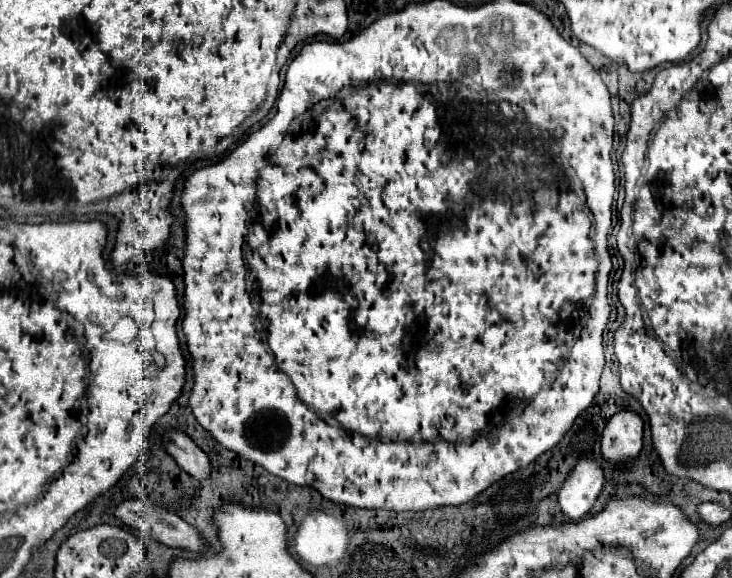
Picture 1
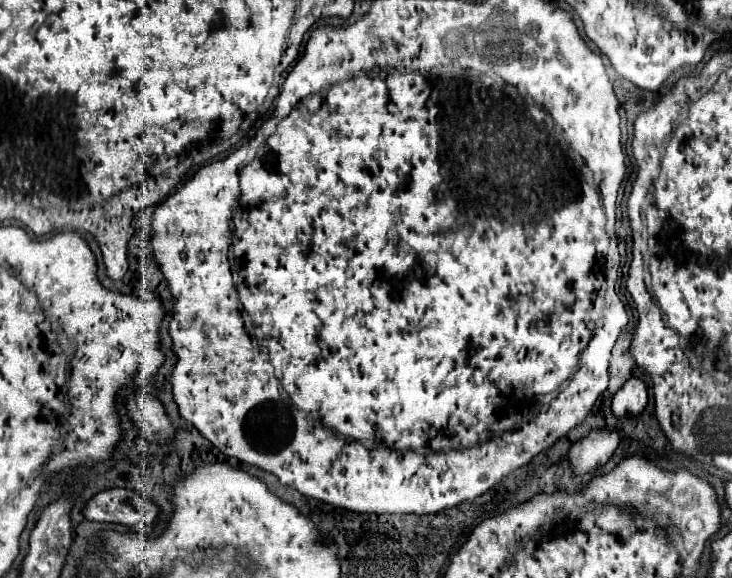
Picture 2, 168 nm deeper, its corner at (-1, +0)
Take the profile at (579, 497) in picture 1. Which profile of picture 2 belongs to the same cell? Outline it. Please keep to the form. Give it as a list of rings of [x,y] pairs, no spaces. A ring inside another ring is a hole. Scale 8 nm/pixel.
[[[594,429],[570,447],[570,463],[576,475],[586,475],[602,467],[620,443],[618,429]]]

